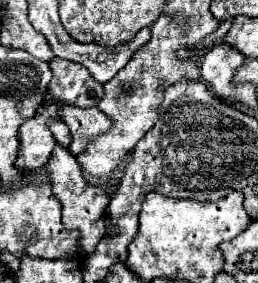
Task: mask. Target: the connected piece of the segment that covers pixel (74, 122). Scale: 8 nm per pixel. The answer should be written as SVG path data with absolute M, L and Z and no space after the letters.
M63 106L61 120L71 128L71 146L69 152L73 156L81 154L89 142L93 142L99 134L107 132L113 124L107 114L99 108L77 108L77 106Z

